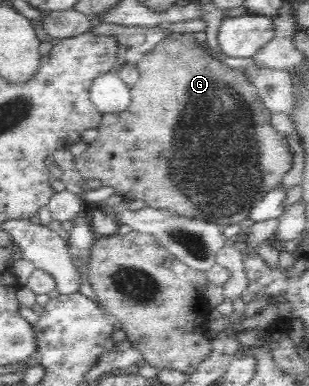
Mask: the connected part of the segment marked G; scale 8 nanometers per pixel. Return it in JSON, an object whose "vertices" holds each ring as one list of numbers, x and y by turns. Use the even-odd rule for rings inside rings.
{"vertices":[[172,33,161,40,154,49,144,55,136,64,139,70,137,83,130,87,131,107,123,113,102,114,102,119,97,128,98,136,88,144,85,153,73,158,75,171,79,171,83,182,88,179,99,179,102,186,112,187,124,201,143,201,147,208,166,209,177,215,189,216,195,219,216,223,221,230,227,225,248,222,251,208,275,186,281,184,283,176,292,164,292,152,285,140,285,135,279,133,270,120,270,111,261,103,255,92,255,87,247,82,241,71,229,67,221,60,217,60,203,51,201,44,193,37,192,33]]}

